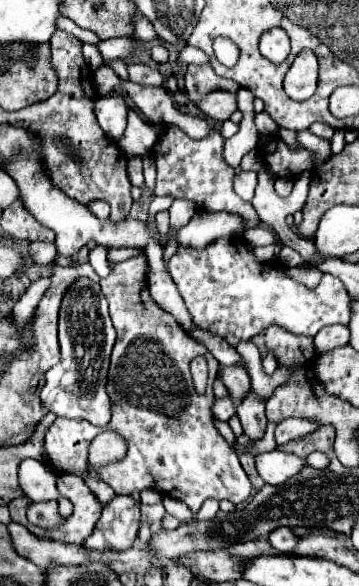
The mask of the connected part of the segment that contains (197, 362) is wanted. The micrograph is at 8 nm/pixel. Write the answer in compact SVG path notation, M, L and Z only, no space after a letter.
M198 356L192 360L190 364L192 368L192 378L194 378L194 388L200 396L204 396L204 390L206 390L206 378L208 378L208 366L206 366L206 358L204 356Z

